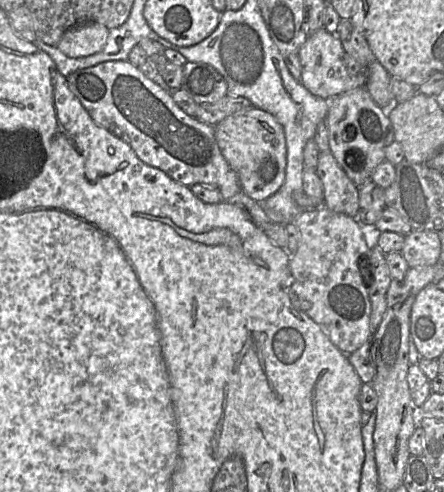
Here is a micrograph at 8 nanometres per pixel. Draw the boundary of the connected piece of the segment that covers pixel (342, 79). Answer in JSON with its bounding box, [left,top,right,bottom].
[298,28,369,99]

